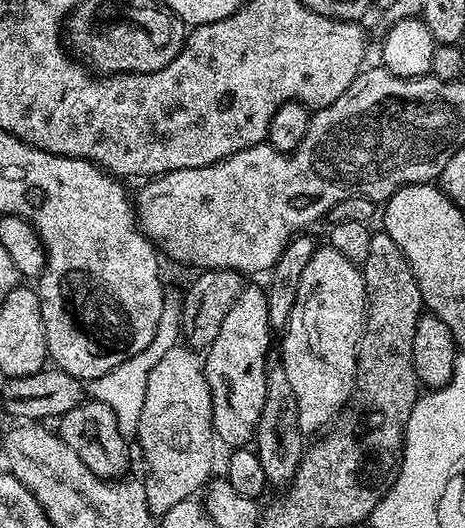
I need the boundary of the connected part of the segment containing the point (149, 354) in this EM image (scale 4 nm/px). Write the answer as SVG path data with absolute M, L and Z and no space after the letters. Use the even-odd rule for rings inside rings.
M172 293L167 294L164 309L160 313L160 325L156 329L156 337L152 337L152 341L148 341L148 349L136 353L136 357L124 361L124 365L116 365L116 369L104 373L99 379L93 380L89 384L89 398L99 399L104 405L108 405L108 409L112 409L112 413L116 413L116 421L122 435L137 436L140 411L143 408L145 390L148 386L148 375L159 364L164 353L179 346L181 330L182 300L177 294L175 296Z

